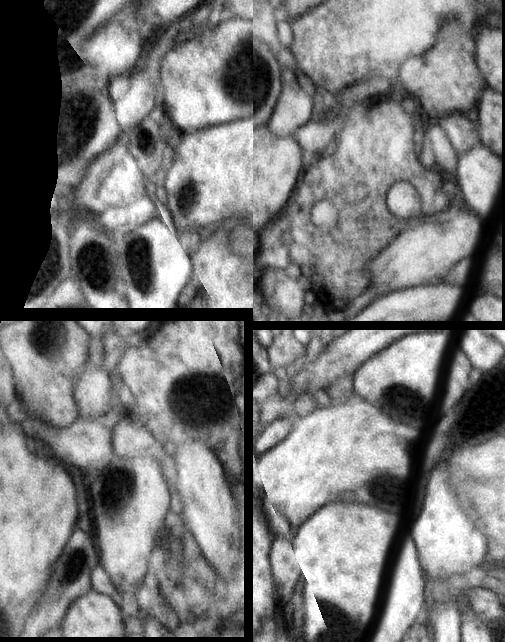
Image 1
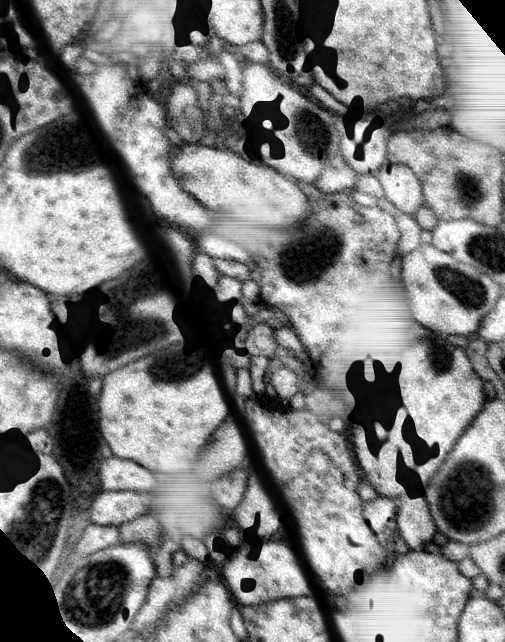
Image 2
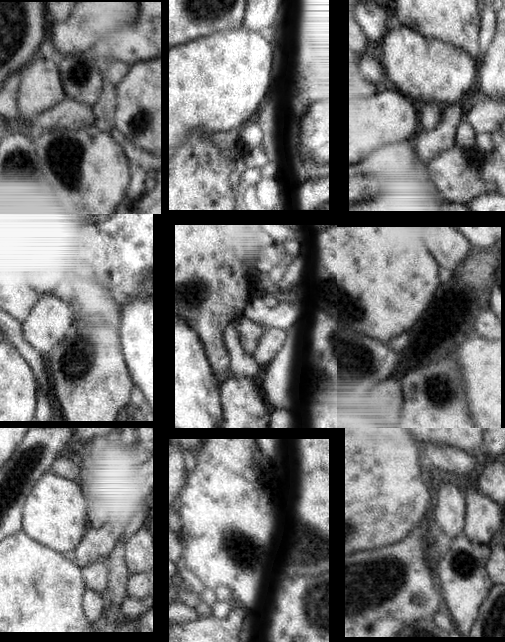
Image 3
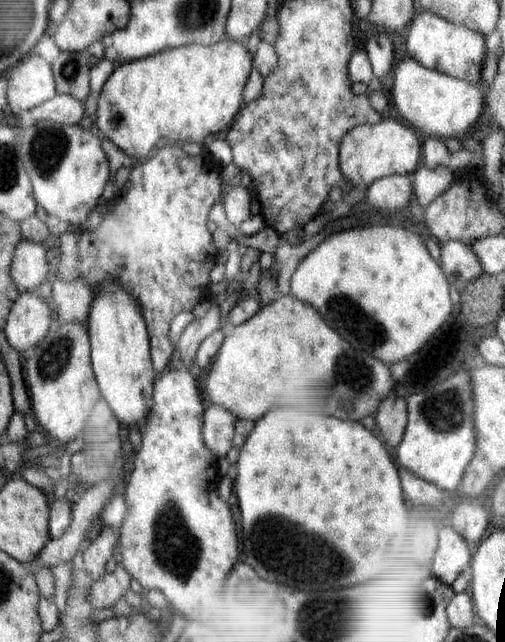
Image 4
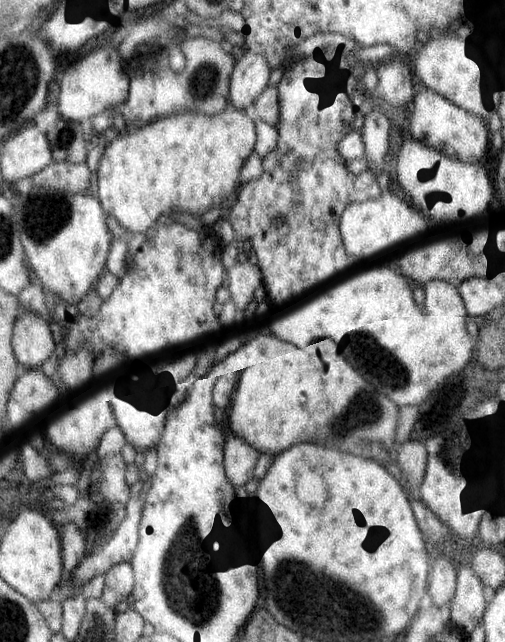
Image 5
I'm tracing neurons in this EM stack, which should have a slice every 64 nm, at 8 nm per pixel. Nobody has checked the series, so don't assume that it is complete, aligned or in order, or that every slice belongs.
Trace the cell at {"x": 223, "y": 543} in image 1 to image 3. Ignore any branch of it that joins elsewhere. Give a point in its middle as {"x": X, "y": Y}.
{"x": 185, "y": 381}

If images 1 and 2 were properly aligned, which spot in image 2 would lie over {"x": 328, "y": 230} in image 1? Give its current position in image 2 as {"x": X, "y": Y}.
{"x": 301, "y": 453}

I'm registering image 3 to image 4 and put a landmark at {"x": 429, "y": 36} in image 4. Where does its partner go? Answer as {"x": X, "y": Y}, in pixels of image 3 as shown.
{"x": 418, "y": 0}

